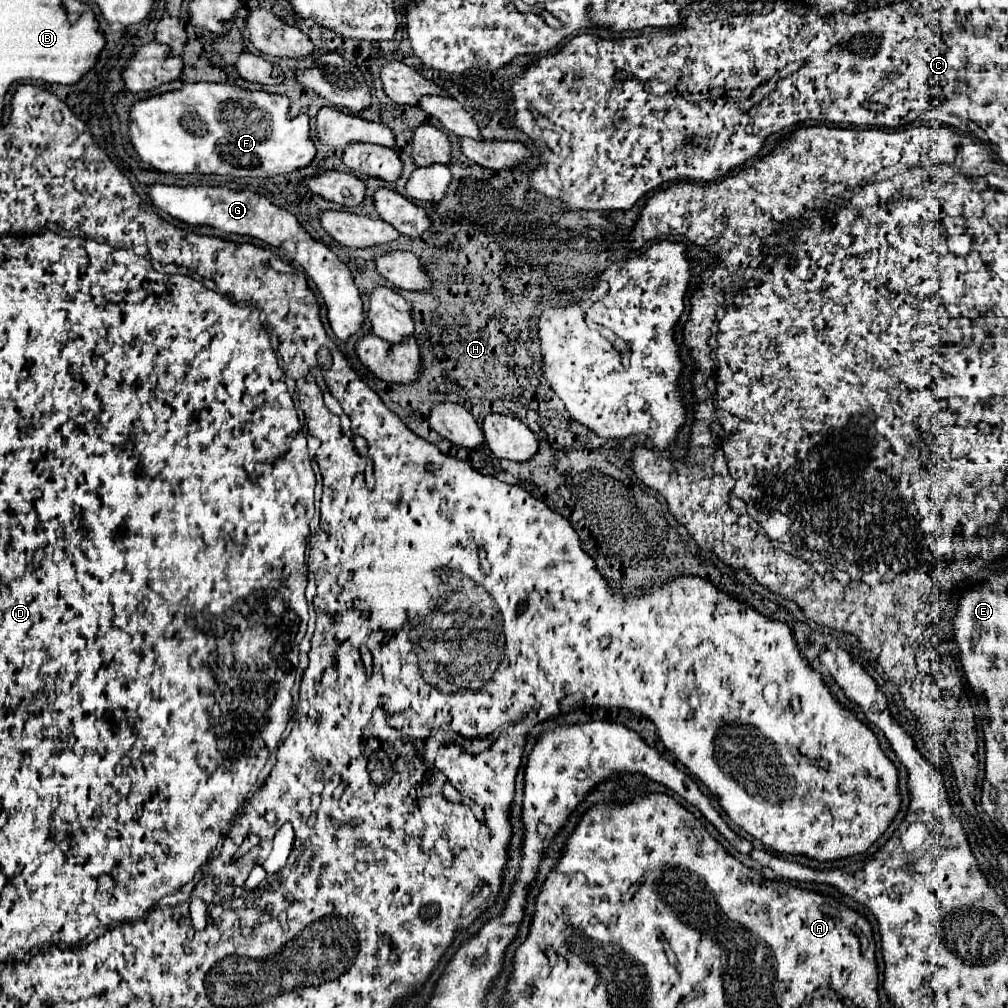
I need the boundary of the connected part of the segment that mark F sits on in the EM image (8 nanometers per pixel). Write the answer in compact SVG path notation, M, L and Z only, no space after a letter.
M196 82L182 90L140 100L130 112L130 140L138 156L160 172L172 174L220 174L232 178L274 178L310 166L316 148L310 140L308 114L290 118L288 96L252 92L234 84Z

